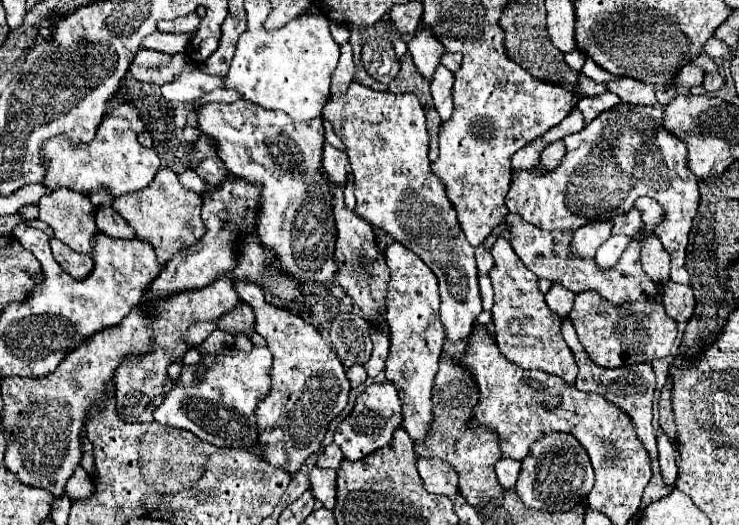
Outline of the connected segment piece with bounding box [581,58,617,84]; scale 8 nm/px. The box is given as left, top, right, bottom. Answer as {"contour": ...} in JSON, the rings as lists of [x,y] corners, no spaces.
{"contour":[[[591,58],[585,60],[585,66],[581,68],[581,72],[583,72],[587,78],[591,78],[591,80],[595,80],[595,82],[599,82],[599,84],[605,84],[605,82],[611,82],[611,80],[617,78],[617,76],[613,76],[611,72],[603,70],[599,64],[595,64]]]}

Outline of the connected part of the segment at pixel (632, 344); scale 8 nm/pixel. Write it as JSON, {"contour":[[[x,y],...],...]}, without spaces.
{"contour":[[[581,292],[575,296],[569,320],[573,322],[579,342],[583,344],[589,358],[603,368],[617,368],[625,364],[665,358],[671,354],[677,338],[677,324],[669,320],[663,304],[659,304],[657,300],[645,304],[613,306],[597,292]]]}

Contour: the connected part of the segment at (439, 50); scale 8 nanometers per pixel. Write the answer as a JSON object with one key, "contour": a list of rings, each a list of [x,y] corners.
{"contour":[[[419,28],[417,36],[409,42],[409,52],[413,56],[413,62],[419,74],[431,82],[435,70],[441,64],[441,56],[445,54],[443,44],[439,44],[439,40],[435,40],[431,32],[425,32],[425,28]]]}

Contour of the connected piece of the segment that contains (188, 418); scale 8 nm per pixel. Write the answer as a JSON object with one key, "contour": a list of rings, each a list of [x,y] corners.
{"contour":[[[227,350],[209,366],[203,378],[195,378],[195,366],[183,366],[181,380],[165,396],[153,416],[159,424],[189,430],[199,440],[219,448],[251,448],[259,438],[255,416],[257,402],[271,392],[271,364],[273,358],[269,350]]]}

